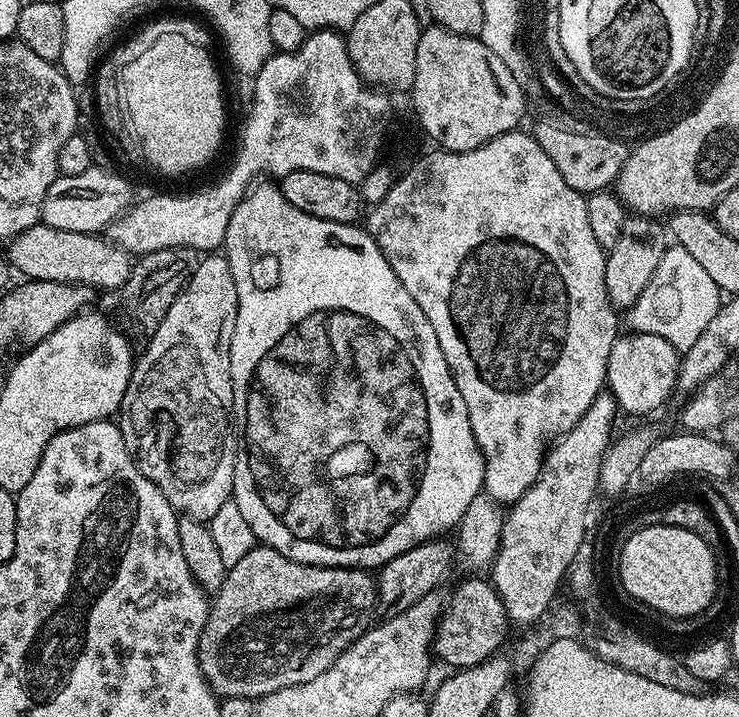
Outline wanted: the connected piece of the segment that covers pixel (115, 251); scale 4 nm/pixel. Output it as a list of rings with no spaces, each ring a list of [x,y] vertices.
[[[38,223],[30,230],[12,237],[6,244],[8,263],[16,268],[28,280],[49,280],[50,282],[62,282],[63,284],[87,284],[93,290],[99,288],[123,289],[128,283],[128,275],[132,273],[133,257],[124,249],[112,243],[107,238],[90,232],[75,232],[74,230],[54,230],[44,223]]]

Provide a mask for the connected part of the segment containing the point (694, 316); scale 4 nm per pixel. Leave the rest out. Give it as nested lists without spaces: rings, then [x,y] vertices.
[[[669,245],[653,277],[626,316],[635,332],[666,338],[679,352],[685,352],[697,341],[702,331],[718,314],[722,293],[710,274],[680,245]]]

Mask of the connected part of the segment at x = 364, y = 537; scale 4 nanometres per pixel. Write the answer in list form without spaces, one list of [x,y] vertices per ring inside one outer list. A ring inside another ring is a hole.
[[[260,182],[255,185],[241,200],[230,216],[230,226],[226,226],[226,238],[222,245],[223,255],[228,258],[230,274],[234,278],[234,286],[238,290],[238,322],[234,322],[234,334],[230,342],[230,378],[234,386],[234,414],[238,439],[236,441],[236,461],[234,462],[234,482],[232,483],[232,499],[236,501],[238,510],[242,510],[242,518],[246,518],[250,530],[257,541],[265,548],[278,550],[287,560],[302,562],[303,564],[317,564],[318,566],[334,566],[335,568],[363,568],[365,570],[379,569],[390,558],[398,558],[406,550],[424,544],[427,540],[443,537],[459,525],[462,514],[466,514],[466,506],[474,502],[476,496],[481,495],[484,487],[484,455],[480,453],[478,442],[474,438],[474,430],[470,430],[470,414],[466,410],[466,402],[462,402],[462,394],[458,394],[458,386],[450,374],[450,366],[446,366],[446,358],[442,354],[442,346],[438,346],[438,334],[434,334],[434,326],[430,326],[430,318],[422,314],[422,306],[406,294],[402,282],[398,282],[398,274],[386,262],[380,247],[374,242],[363,227],[356,224],[339,224],[326,222],[322,218],[314,218],[310,214],[302,214],[302,210],[290,206],[282,194],[282,190],[272,182]]]

